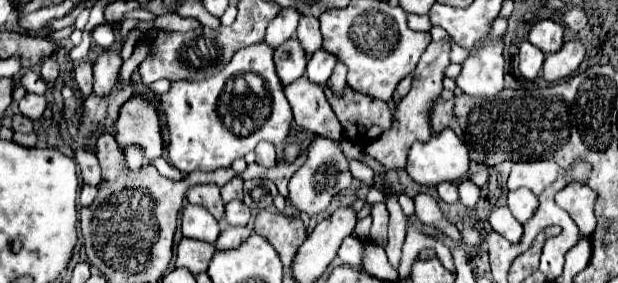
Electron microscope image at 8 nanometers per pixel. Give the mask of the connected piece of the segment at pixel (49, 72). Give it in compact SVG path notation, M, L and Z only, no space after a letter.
M53 57L45 59L43 65L41 65L41 77L43 77L47 83L53 83L53 81L59 77L59 71L61 71L61 67L59 67L59 63L57 63Z

